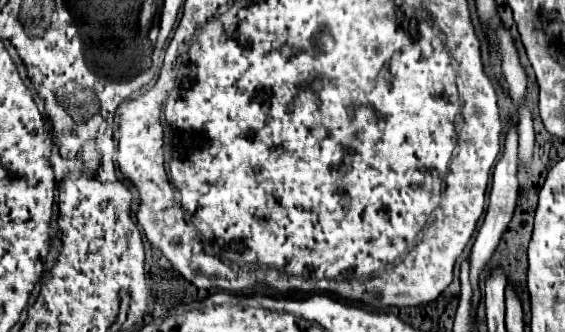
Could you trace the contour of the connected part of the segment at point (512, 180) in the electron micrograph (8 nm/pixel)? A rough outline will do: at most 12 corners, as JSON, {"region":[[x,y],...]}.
{"region":[[506,132],[490,204],[470,254],[474,306],[478,274],[490,262],[518,198],[518,132]]}

